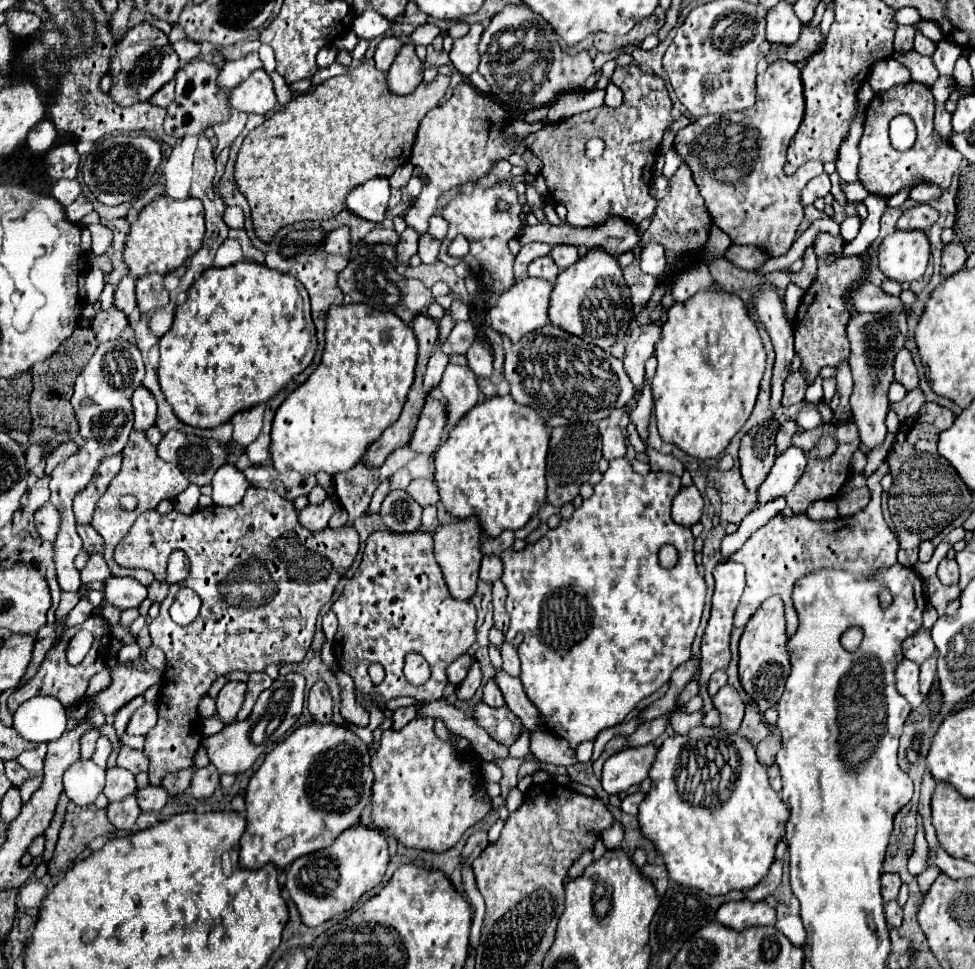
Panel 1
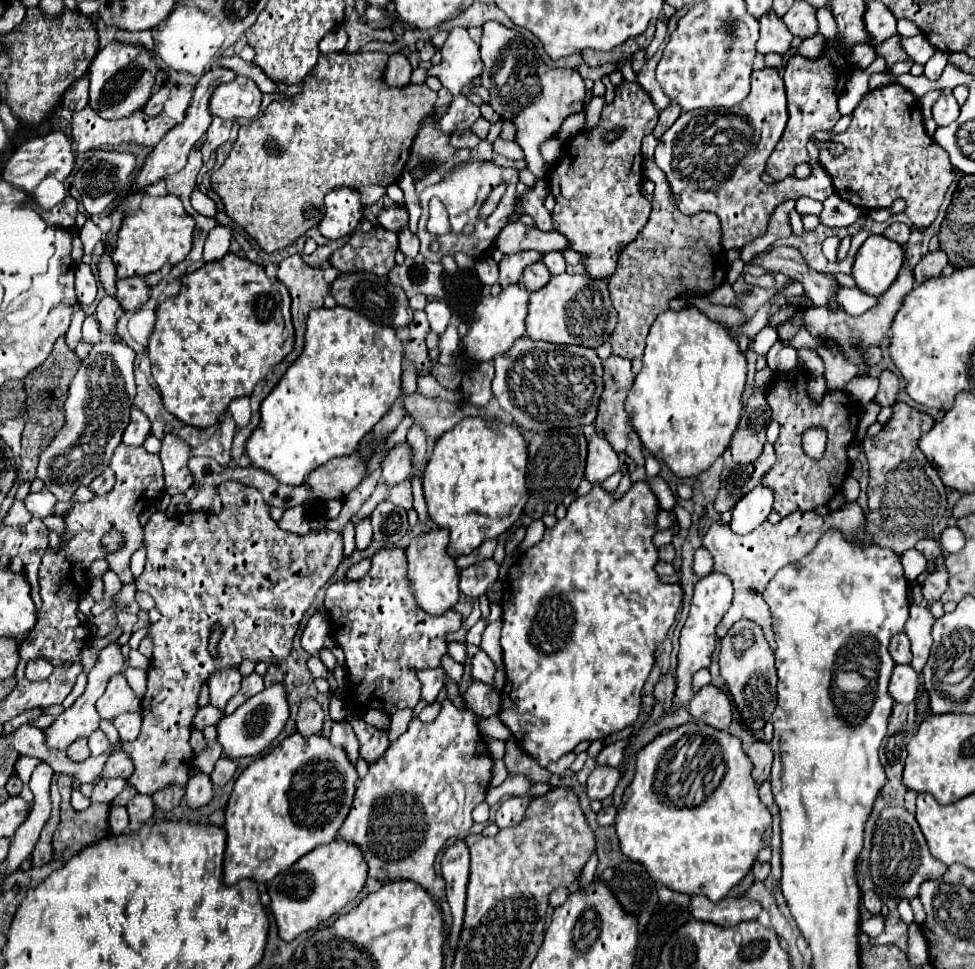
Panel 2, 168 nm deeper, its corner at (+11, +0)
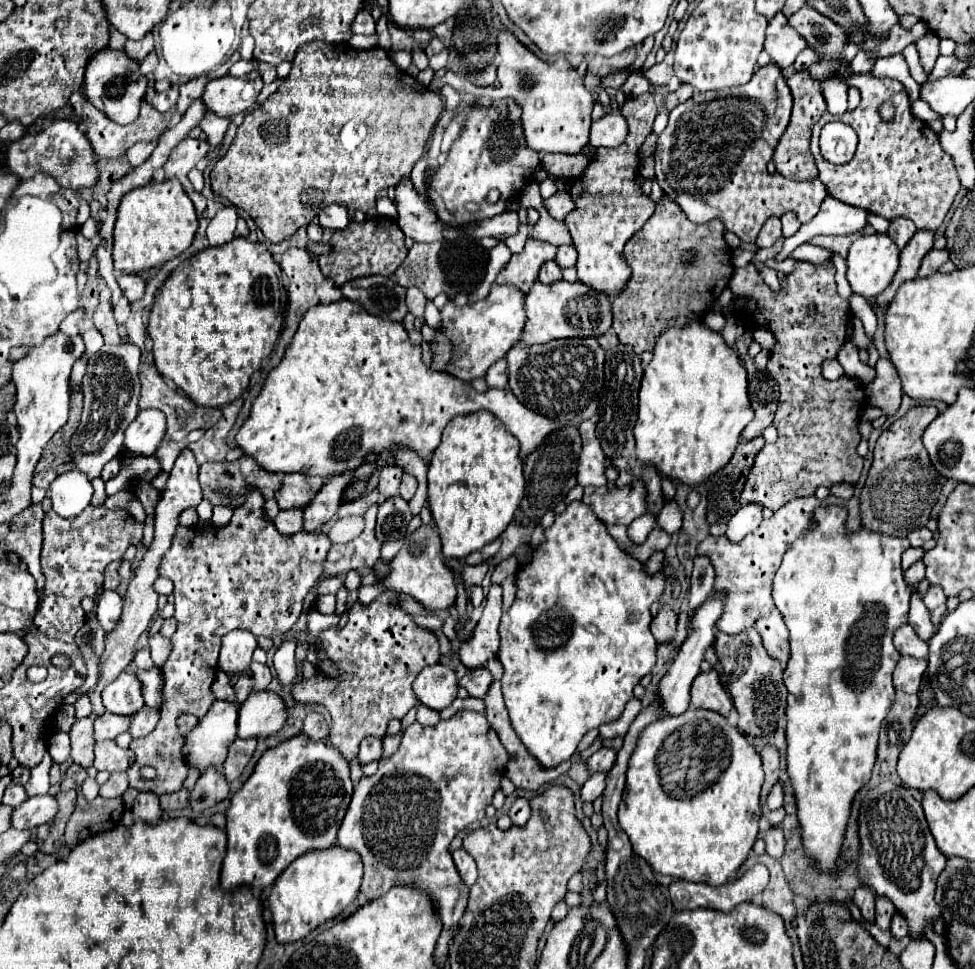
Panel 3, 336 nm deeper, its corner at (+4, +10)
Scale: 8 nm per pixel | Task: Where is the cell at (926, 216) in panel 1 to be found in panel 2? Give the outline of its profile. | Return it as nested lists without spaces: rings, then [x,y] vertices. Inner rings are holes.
[[[892,222],[892,224],[886,228],[884,236],[904,246],[904,244],[908,242],[908,236],[910,236],[910,226],[908,226],[908,224],[902,224],[902,222]]]

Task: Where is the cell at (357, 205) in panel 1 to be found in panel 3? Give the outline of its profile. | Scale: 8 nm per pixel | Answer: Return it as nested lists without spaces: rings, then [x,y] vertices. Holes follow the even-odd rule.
[[[331,204],[329,208],[325,206],[321,212],[319,212],[319,224],[323,228],[329,228],[329,230],[343,230],[347,224],[349,224],[349,214],[345,210],[345,206],[341,204]]]

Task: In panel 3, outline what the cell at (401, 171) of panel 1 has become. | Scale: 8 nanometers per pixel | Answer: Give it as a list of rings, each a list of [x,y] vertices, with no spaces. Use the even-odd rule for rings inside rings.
[[[403,180],[395,188],[395,206],[397,206],[397,224],[405,236],[417,242],[441,240],[443,222],[437,220],[435,208],[421,194],[413,190],[411,180]]]

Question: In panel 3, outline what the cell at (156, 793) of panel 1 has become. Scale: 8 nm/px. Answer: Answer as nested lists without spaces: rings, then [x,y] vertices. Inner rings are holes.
[[[139,792],[139,796],[133,802],[133,816],[135,816],[135,820],[155,822],[161,816],[159,798],[149,792]]]

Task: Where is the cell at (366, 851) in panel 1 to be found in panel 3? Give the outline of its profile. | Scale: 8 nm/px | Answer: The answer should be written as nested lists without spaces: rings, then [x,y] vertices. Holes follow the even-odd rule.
[[[331,846],[329,850],[313,850],[313,854],[303,854],[297,858],[297,862],[293,862],[293,866],[289,866],[277,878],[269,896],[269,910],[277,942],[297,942],[319,924],[337,918],[357,898],[361,874],[361,858],[357,858],[357,854],[351,850],[341,850],[341,846]]]

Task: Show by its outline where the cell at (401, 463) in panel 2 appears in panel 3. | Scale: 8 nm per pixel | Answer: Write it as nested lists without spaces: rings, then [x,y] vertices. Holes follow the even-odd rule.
[[[383,466],[383,470],[379,472],[379,484],[377,484],[377,490],[383,498],[397,496],[397,486],[401,482],[401,474],[403,474],[403,470],[399,466]]]

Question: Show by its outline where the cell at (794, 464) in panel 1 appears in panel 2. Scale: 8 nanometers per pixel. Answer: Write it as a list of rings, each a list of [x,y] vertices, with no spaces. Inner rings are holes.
[[[758,484],[746,496],[742,496],[742,500],[736,502],[730,528],[738,534],[752,532],[754,528],[758,528],[758,524],[762,524],[768,518],[772,504],[774,504],[774,488]]]

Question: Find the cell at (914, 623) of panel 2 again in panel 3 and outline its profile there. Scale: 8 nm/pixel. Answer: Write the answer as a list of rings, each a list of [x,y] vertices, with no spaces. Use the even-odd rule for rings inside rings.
[[[913,594],[911,598],[911,610],[909,610],[909,624],[913,626],[913,630],[919,634],[919,638],[929,640],[937,630],[933,630],[933,624],[929,622],[929,610],[923,604],[923,600]]]

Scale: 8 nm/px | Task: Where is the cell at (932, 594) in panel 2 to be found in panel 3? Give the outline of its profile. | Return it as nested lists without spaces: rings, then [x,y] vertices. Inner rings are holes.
[[[929,586],[923,602],[925,602],[925,606],[931,612],[931,622],[939,628],[939,624],[947,616],[947,604],[945,604],[947,602],[947,596],[943,594],[943,590],[937,590],[937,586]]]

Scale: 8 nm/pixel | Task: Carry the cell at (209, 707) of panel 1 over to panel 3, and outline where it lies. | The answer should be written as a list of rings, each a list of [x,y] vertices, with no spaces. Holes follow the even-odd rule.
[[[217,700],[209,712],[199,720],[199,724],[185,736],[183,742],[183,760],[189,768],[199,770],[201,774],[207,768],[215,768],[215,770],[223,770],[223,762],[227,758],[227,750],[233,744],[233,740],[237,738],[237,706],[229,704],[229,702],[221,702]]]

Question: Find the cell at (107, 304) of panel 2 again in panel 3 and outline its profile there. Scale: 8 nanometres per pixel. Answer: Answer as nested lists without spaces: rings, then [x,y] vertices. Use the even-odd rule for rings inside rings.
[[[101,302],[93,314],[93,322],[95,328],[101,332],[101,336],[105,338],[105,344],[117,344],[119,342],[119,326],[115,322],[113,310],[109,306],[109,302]]]

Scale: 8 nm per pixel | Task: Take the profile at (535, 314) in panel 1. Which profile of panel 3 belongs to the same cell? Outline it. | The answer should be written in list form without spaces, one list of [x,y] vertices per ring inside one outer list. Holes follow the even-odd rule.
[[[499,284],[491,286],[487,298],[473,304],[465,304],[461,308],[449,300],[441,308],[441,318],[443,318],[441,328],[435,330],[435,336],[429,342],[429,350],[433,354],[431,370],[449,372],[463,382],[471,382],[473,378],[485,376],[487,368],[495,360],[503,358],[507,350],[517,344],[517,338],[521,336],[521,330],[525,326],[523,300],[525,294],[513,290],[511,286],[499,286]]]

